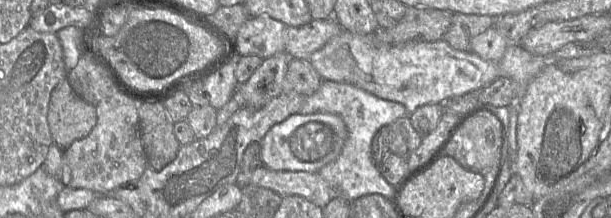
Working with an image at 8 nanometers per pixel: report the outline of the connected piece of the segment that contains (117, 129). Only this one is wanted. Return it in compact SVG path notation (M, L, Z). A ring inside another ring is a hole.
M116 91L96 106L97 123L84 138L74 141L62 153L60 181L64 187L111 195L119 187L135 183L148 167L141 140L138 104Z

